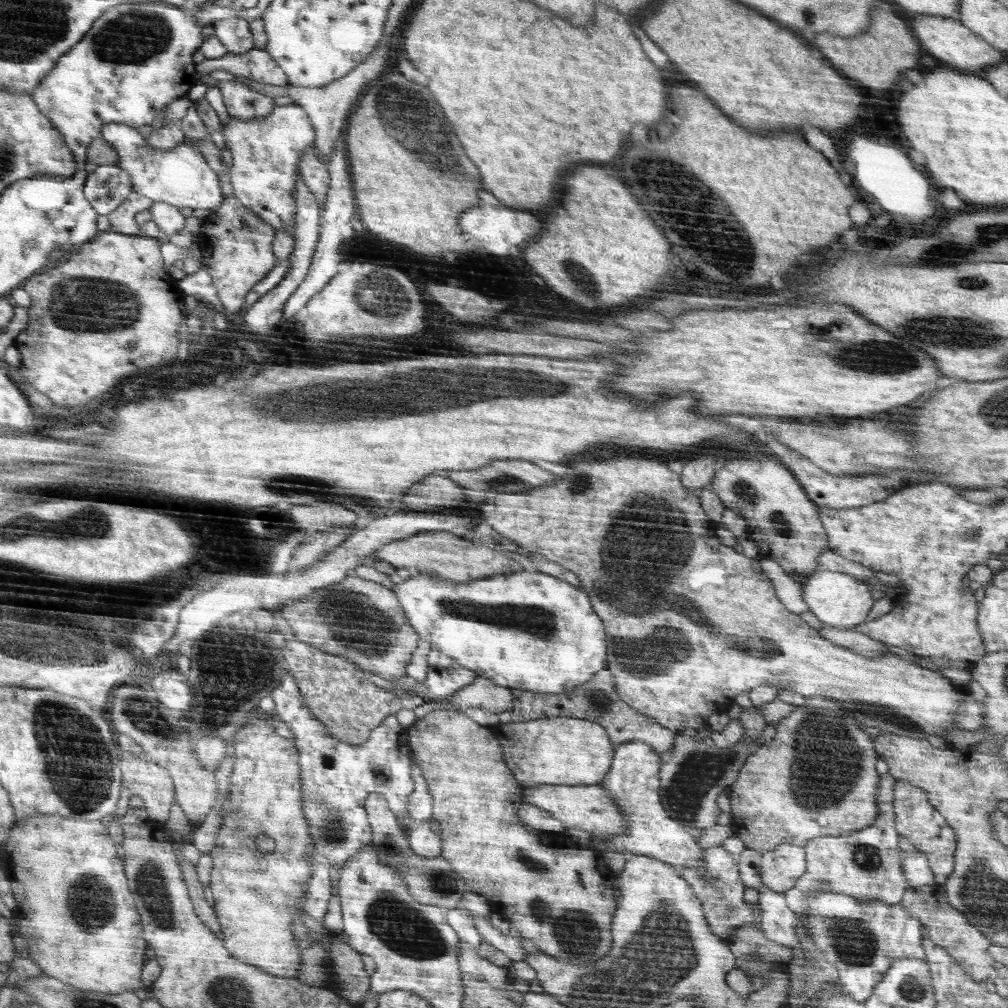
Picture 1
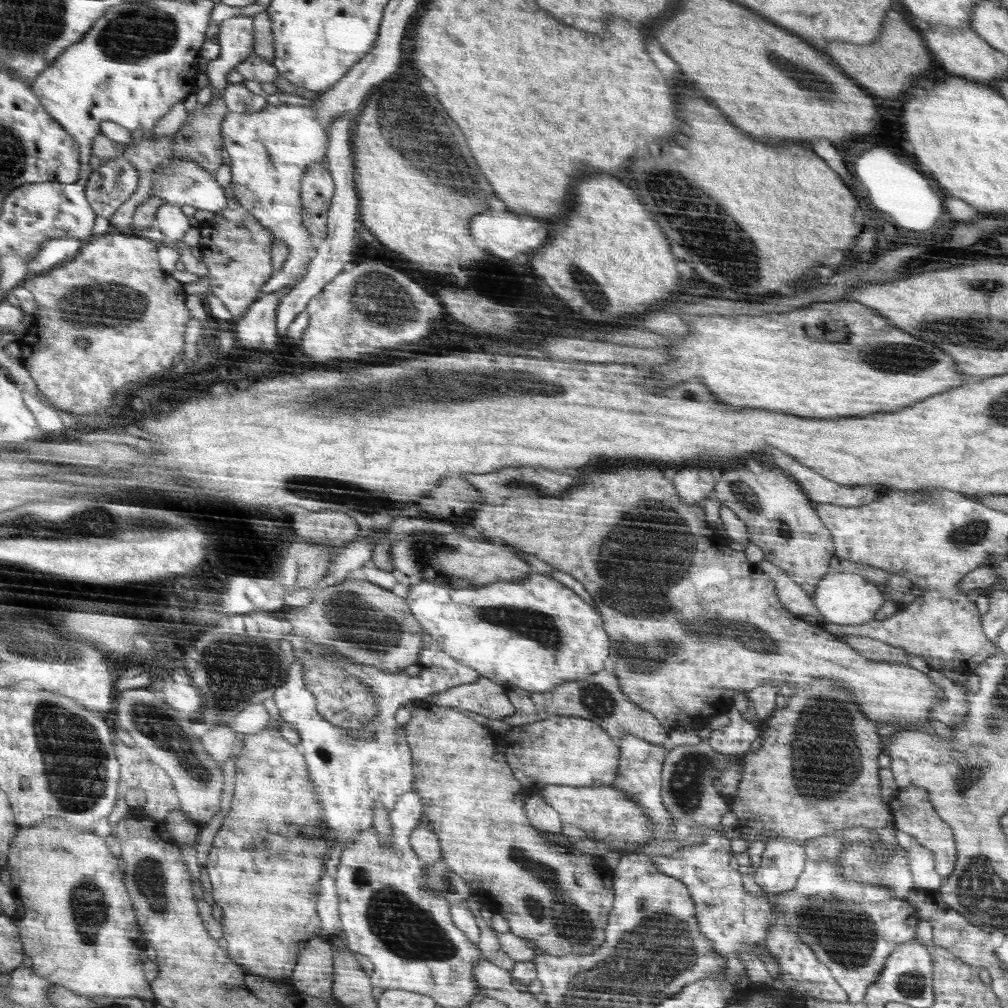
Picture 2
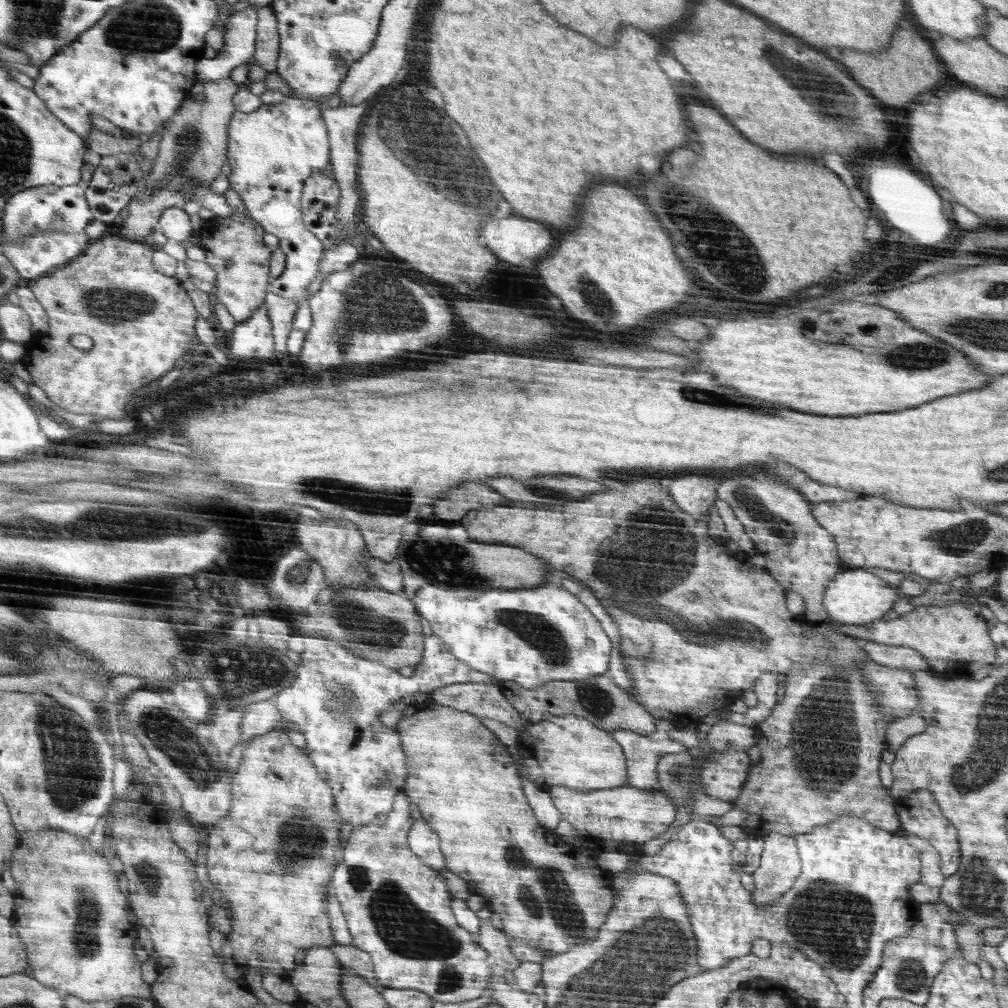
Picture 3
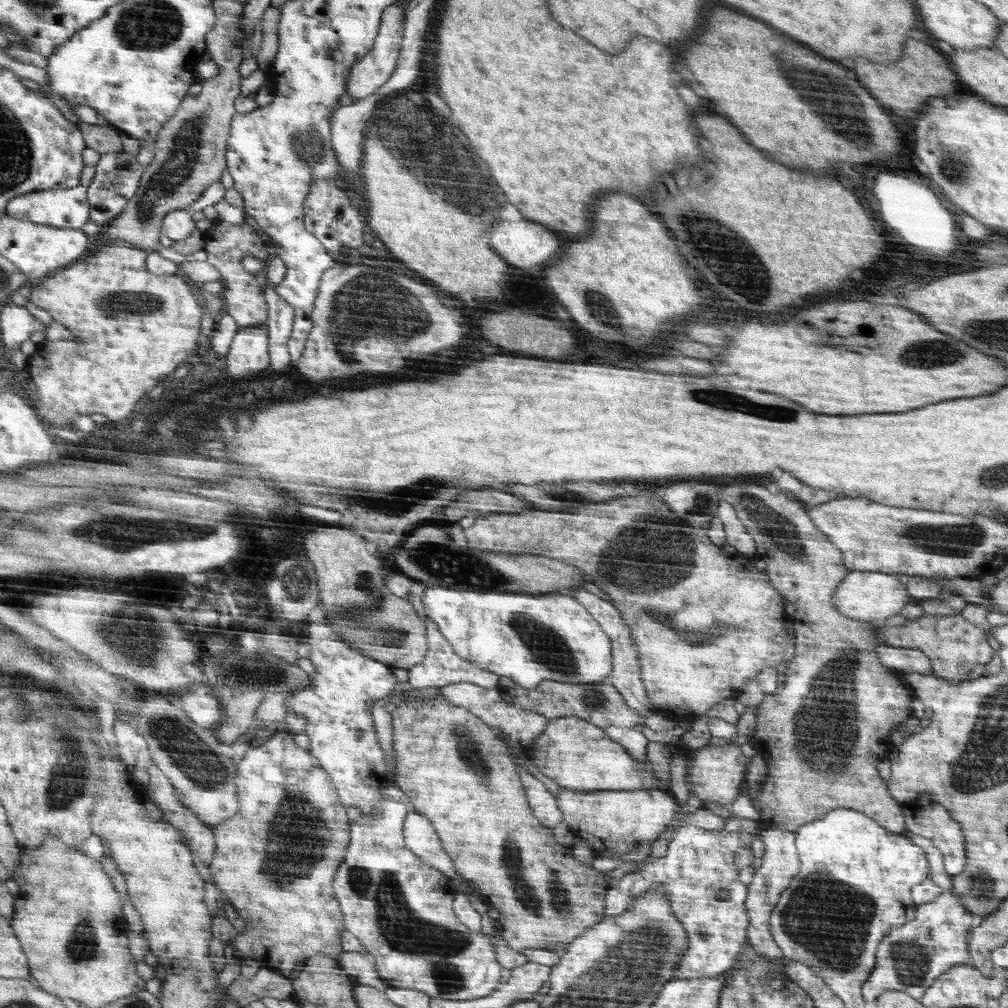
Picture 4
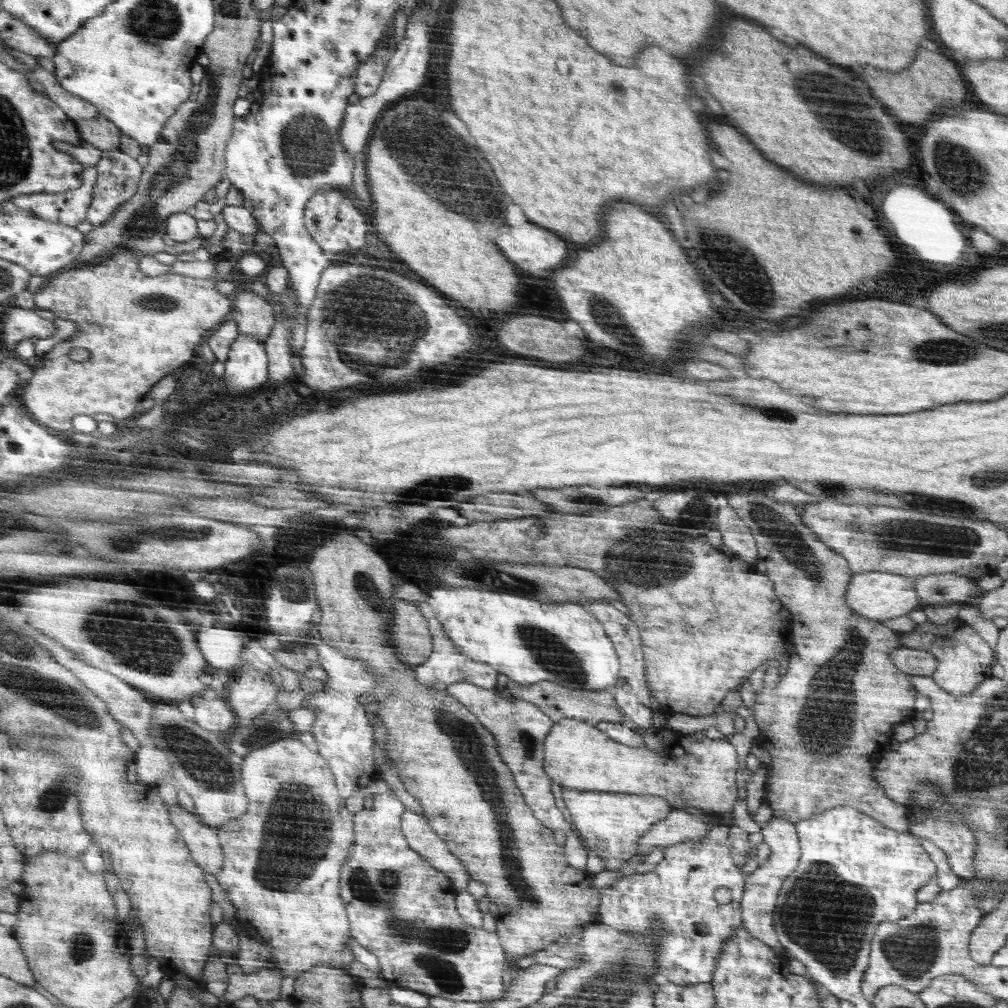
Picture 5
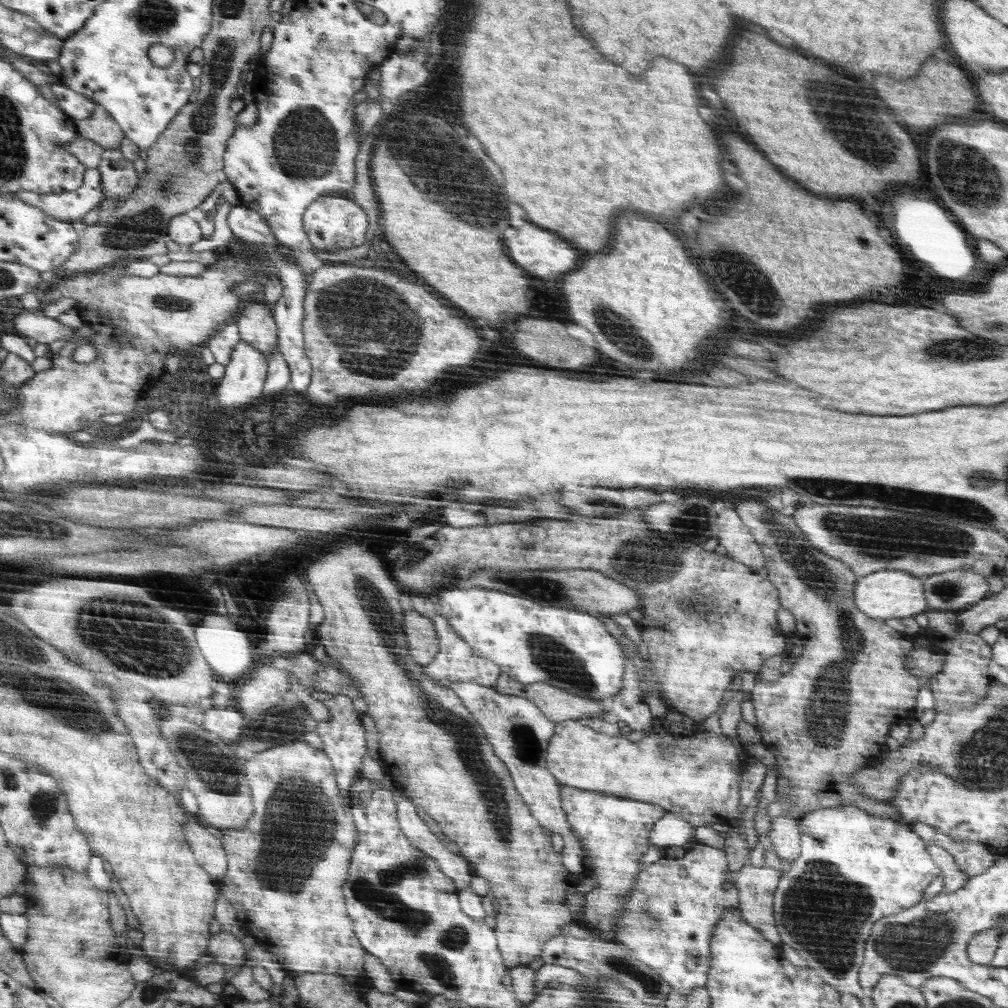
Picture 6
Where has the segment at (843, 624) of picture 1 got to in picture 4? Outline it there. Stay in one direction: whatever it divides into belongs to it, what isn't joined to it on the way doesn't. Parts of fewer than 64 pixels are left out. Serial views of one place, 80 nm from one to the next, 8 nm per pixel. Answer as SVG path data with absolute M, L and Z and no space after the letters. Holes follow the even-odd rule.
M849 571L833 594L834 608L840 614L872 623L883 622L895 614L900 614L902 606L908 602L914 602L914 598L908 596L904 584L896 575L876 571Z

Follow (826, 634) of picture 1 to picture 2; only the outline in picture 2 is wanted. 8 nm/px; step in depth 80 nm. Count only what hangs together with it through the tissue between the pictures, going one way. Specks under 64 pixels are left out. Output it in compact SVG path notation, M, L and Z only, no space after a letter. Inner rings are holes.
M840 635L838 639L871 661L890 661L891 663L902 663L908 665L908 652L903 648L890 646L881 640L852 635Z

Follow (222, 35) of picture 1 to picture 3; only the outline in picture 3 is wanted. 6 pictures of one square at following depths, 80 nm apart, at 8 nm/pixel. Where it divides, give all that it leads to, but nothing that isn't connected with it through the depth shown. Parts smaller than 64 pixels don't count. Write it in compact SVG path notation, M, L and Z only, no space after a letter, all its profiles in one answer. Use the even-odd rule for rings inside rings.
M250 7L241 12L236 11L228 20L224 51L215 57L204 56L197 64L200 83L228 79L234 68L249 62L254 56L258 9Z

